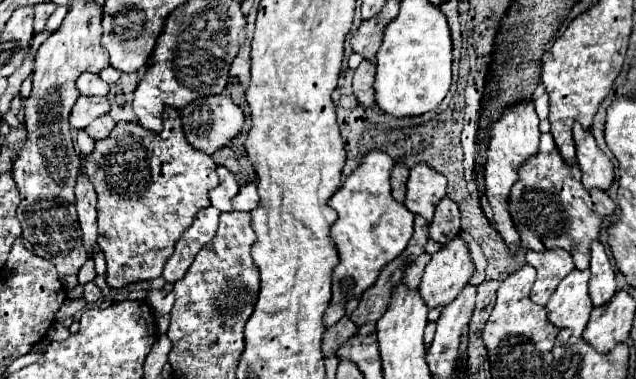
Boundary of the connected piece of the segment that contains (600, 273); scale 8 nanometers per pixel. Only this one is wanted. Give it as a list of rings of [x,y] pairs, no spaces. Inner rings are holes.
[[[597,240],[591,244],[591,280],[589,280],[589,296],[593,306],[603,306],[611,296],[615,296],[615,270],[611,266],[609,256],[605,254],[603,244]]]

